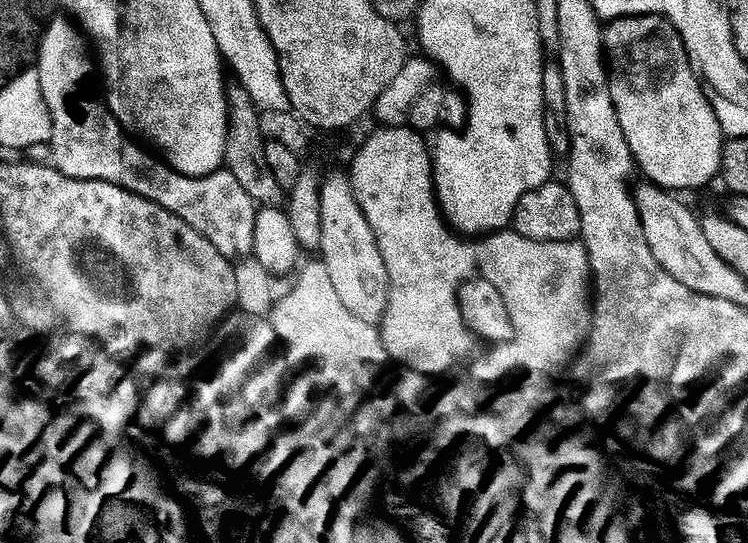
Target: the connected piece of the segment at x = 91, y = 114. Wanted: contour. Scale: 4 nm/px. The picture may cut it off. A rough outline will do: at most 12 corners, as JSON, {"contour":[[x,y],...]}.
{"contour":[[71,19],[38,36],[52,167],[114,182],[251,253],[257,205],[232,173],[188,176],[143,152],[88,89]]}

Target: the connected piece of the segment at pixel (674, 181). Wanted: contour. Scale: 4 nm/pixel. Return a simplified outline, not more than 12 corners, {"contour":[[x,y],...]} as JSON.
{"contour":[[603,29],[635,167],[669,190],[715,181],[725,141],[678,30]]}

